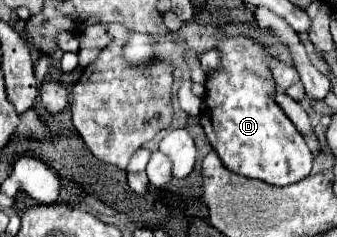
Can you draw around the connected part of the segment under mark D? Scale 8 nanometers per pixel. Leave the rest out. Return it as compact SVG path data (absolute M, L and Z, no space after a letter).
M240 34L218 38L216 50L220 52L220 66L206 74L200 124L222 164L234 174L272 186L288 186L304 180L312 170L312 152L274 100L276 80L268 62L278 56Z

